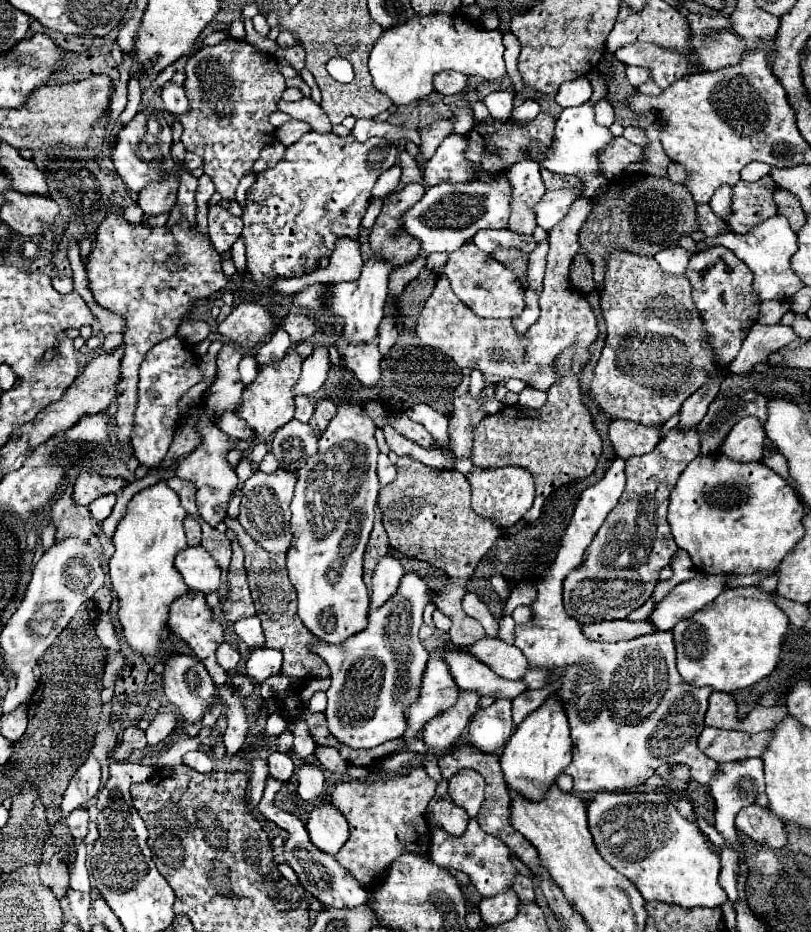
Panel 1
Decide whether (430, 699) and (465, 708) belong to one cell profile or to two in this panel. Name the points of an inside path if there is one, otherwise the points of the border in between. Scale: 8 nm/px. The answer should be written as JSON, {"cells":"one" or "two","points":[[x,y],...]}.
{"cells":"two","points":[[430,752],[430,747],[421,738],[424,725],[432,717],[437,716],[438,713],[453,708],[456,704],[459,690]]}

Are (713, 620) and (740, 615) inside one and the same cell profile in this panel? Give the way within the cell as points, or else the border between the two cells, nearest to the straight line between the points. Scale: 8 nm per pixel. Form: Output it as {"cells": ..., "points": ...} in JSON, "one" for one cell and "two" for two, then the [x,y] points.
{"cells":"one","points":[[727,618]]}

